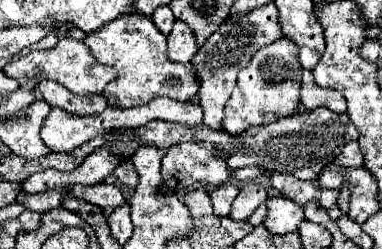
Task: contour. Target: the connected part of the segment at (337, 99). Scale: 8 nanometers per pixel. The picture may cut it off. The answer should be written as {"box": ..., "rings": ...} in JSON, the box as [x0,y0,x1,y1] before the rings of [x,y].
{"box":[301,69,347,113],"rings":[[[303,69],[303,81],[301,81],[301,103],[305,109],[317,109],[317,107],[327,107],[335,113],[345,113],[347,103],[345,97],[339,91],[333,89],[323,89],[315,83],[313,73],[309,69]]]}

